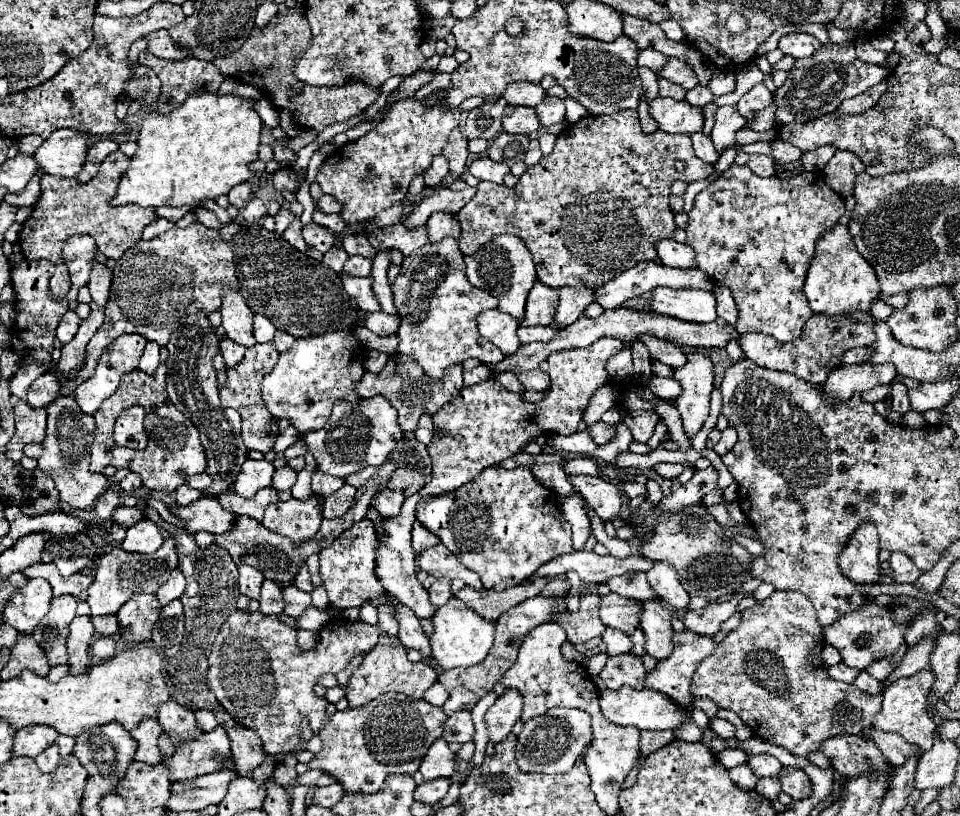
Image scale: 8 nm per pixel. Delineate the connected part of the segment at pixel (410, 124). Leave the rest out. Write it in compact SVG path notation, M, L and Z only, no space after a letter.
M403 98L397 100L387 116L383 118L383 122L379 122L371 132L367 132L363 138L349 142L341 148L337 148L335 152L331 152L323 166L319 168L317 174L317 182L321 184L321 190L325 194L331 194L337 202L343 204L341 216L345 218L345 222L357 224L355 218L361 218L361 222L373 220L381 210L391 208L395 202L403 200L407 196L407 188L411 184L411 180L417 174L423 174L429 166L435 154L441 154L441 148L447 144L447 136L453 128L459 126L461 122L461 110L459 108L425 108L425 100L427 98Z

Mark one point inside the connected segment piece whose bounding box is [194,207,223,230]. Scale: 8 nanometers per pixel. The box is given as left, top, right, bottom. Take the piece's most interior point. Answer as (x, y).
(208, 218)

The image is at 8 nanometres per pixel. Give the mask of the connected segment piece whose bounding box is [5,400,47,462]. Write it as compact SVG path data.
M19 400L13 406L13 414L15 414L15 428L17 430L5 448L5 456L15 462L21 462L25 444L43 442L47 412L37 410L37 408L29 408L29 404L25 404L25 400Z

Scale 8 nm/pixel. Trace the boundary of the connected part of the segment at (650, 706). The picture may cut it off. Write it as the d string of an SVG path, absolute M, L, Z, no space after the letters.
M623 686L619 690L603 690L601 692L601 712L619 726L635 726L639 730L673 730L685 722L685 718L691 716L691 712L681 710L677 704L671 704L667 696L655 692L655 690L633 690L629 686Z

